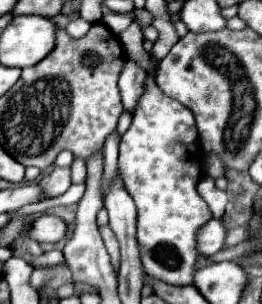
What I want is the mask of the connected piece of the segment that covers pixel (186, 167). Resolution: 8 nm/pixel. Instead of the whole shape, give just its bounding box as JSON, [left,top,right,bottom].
[119,74,211,286]

